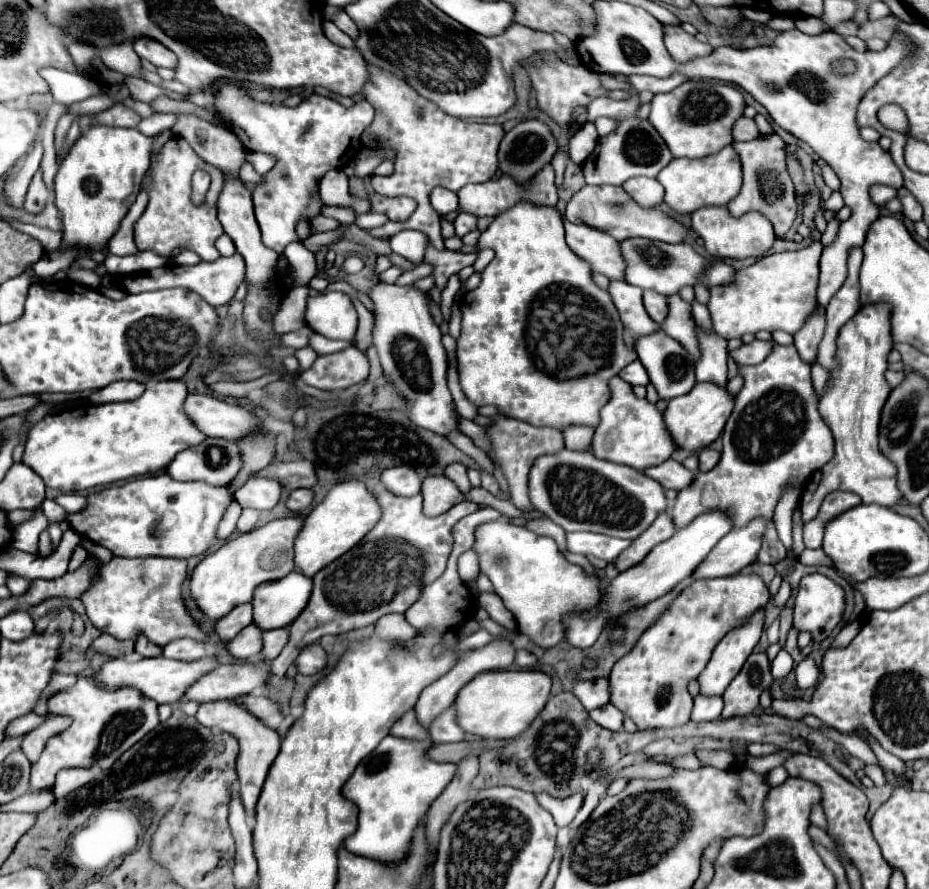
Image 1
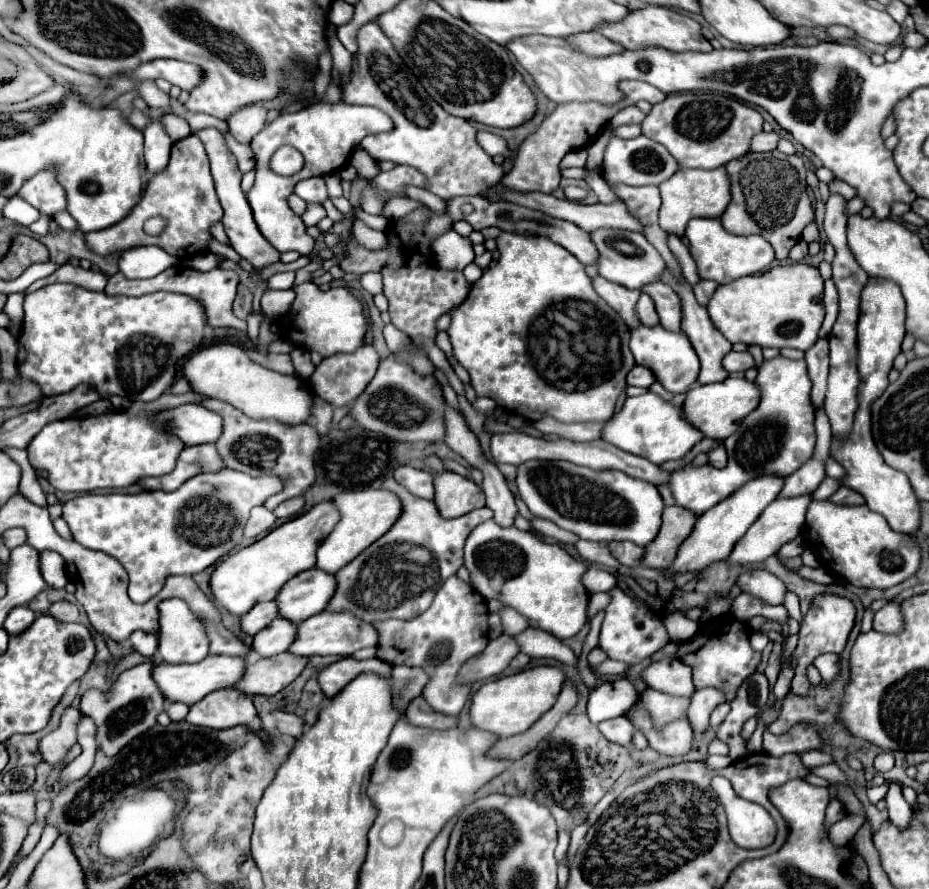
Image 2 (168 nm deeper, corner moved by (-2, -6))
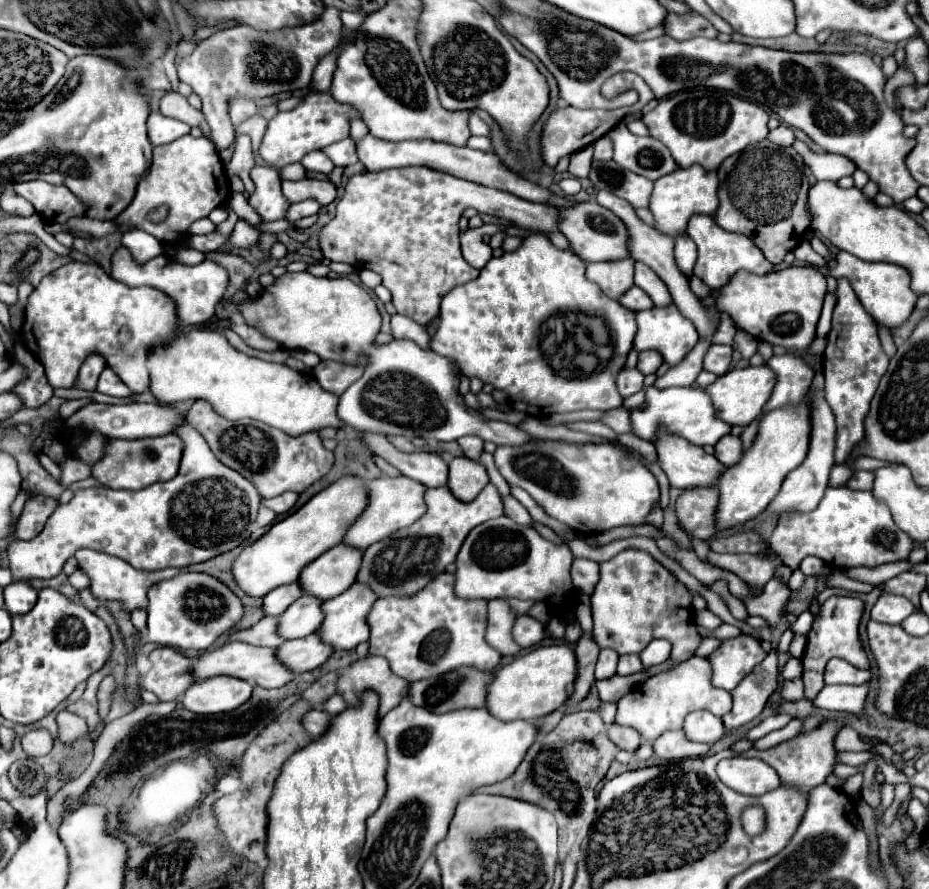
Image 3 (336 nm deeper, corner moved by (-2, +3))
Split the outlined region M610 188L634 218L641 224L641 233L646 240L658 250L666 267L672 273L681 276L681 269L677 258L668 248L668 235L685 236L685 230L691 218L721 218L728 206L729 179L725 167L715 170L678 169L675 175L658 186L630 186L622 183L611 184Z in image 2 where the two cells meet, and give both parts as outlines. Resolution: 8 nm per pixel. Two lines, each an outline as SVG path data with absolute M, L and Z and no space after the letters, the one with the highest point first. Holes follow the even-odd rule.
M725 167L715 170L678 169L669 180L657 186L660 192L659 228L668 235L685 236L685 230L691 218L721 218L728 206L729 179Z
M622 183L611 184L610 188L615 196L624 202L627 211L638 219L641 233L658 250L666 267L669 267L675 275L681 276L677 258L674 258L674 254L668 248L668 233L659 228L661 206L659 188L653 185L630 186Z

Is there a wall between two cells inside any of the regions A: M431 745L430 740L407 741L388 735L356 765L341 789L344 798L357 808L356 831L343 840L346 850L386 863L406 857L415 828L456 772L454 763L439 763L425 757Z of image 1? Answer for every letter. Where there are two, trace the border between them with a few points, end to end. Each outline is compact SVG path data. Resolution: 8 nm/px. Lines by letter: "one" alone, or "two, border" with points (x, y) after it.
A: one

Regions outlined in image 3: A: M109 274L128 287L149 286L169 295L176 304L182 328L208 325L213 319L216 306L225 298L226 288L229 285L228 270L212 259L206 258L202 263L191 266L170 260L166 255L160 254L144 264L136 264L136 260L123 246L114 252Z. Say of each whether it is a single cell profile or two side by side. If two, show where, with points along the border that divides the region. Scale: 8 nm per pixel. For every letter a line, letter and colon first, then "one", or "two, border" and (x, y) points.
A: one

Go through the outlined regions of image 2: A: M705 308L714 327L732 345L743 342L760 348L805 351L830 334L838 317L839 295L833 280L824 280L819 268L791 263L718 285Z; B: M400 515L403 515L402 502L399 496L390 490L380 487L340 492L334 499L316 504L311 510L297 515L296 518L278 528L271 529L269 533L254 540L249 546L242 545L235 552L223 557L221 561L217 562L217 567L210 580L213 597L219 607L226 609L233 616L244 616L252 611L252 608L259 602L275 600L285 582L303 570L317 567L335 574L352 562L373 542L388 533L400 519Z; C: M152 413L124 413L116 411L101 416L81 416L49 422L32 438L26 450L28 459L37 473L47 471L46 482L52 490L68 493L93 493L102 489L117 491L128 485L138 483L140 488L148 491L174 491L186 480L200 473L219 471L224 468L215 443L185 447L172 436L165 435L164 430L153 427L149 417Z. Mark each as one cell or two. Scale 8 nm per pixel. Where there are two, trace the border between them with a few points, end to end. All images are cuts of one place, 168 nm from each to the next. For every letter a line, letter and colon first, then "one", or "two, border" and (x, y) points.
A: two, border (825, 280), (823, 282), (822, 295), (824, 317), (818, 330), (819, 338)
B: two, border (333, 499), (332, 501), (338, 508), (340, 516), (330, 533), (316, 549), (316, 566)
C: two, border (184, 446), (176, 456), (174, 466), (167, 473), (143, 476), (136, 482)

